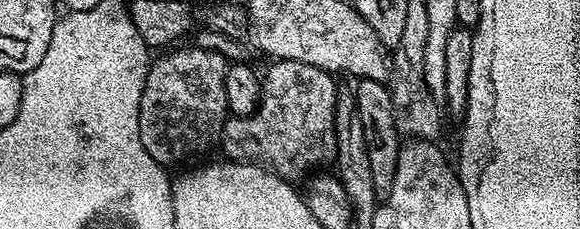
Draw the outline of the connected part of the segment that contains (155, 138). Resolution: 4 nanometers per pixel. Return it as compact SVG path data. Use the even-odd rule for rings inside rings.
M193 46L169 52L149 65L138 111L140 142L144 142L144 150L148 150L151 158L163 166L190 160L213 144L215 147L228 119L224 94L226 57Z

